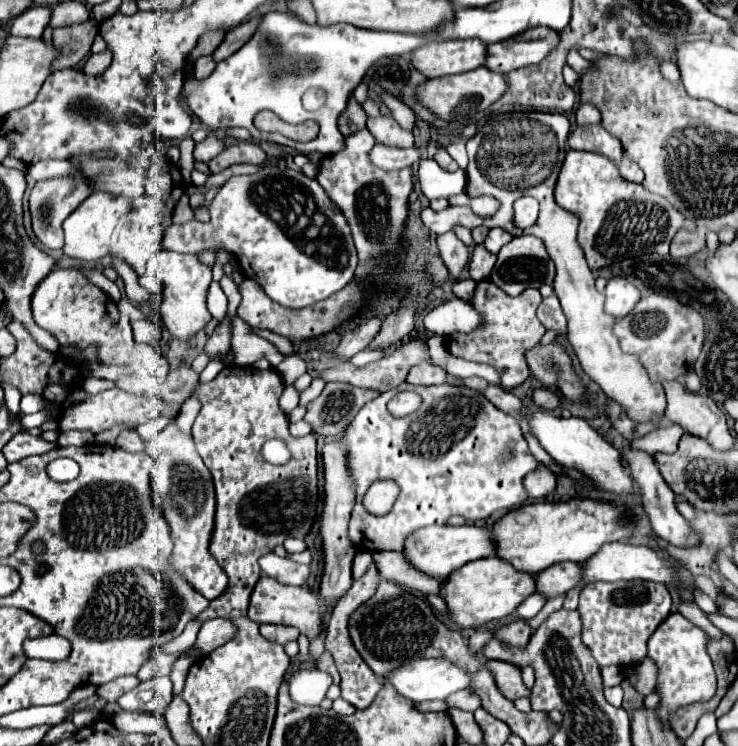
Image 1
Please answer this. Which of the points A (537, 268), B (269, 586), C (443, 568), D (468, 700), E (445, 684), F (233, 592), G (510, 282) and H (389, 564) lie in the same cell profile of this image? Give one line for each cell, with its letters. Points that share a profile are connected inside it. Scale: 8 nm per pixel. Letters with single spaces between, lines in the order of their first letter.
A G
B
C
D
E
F
H

